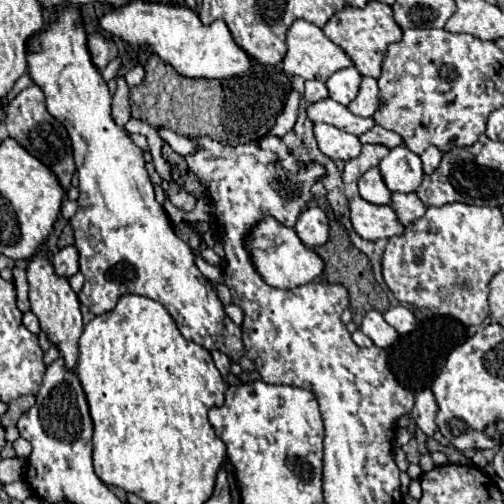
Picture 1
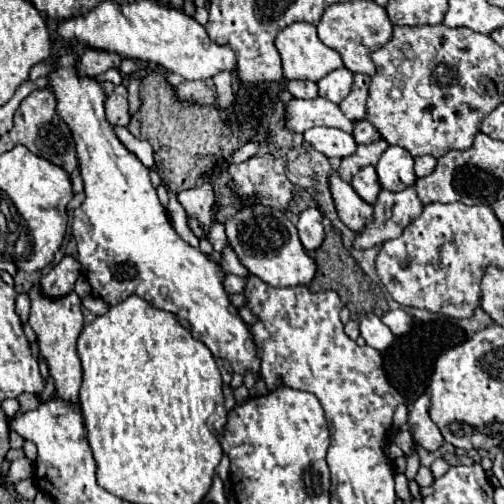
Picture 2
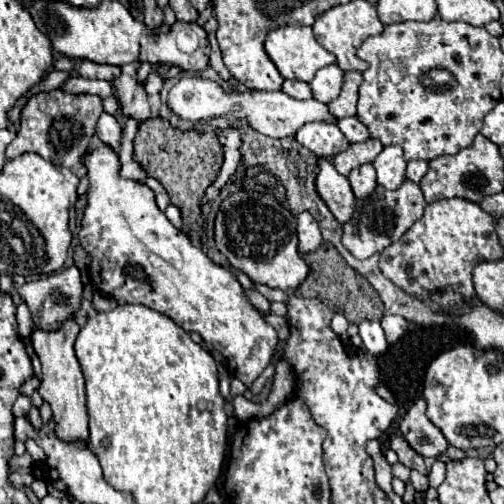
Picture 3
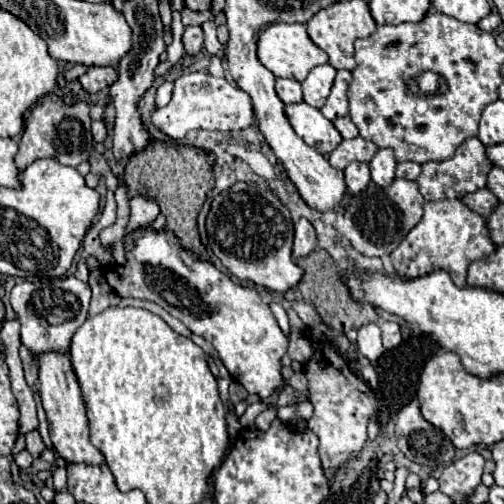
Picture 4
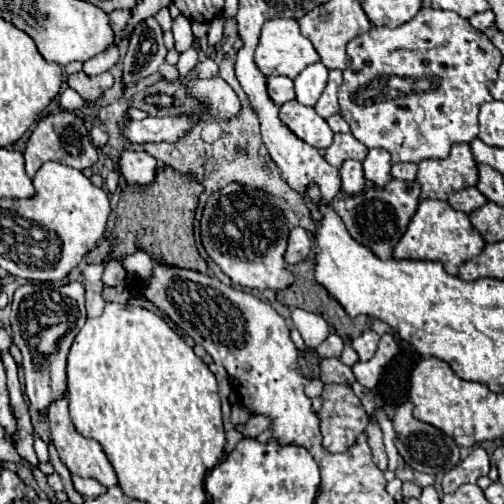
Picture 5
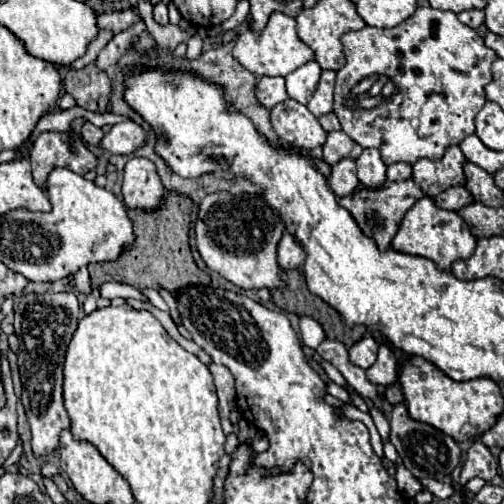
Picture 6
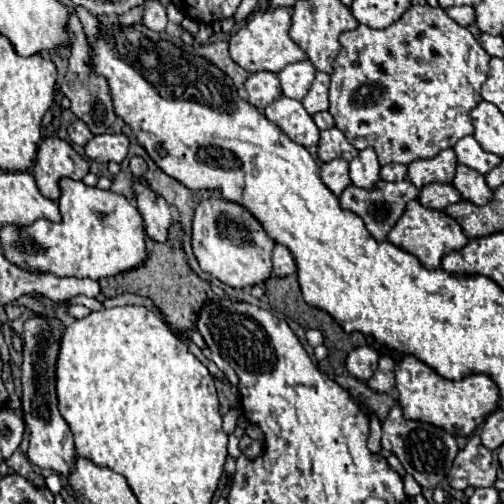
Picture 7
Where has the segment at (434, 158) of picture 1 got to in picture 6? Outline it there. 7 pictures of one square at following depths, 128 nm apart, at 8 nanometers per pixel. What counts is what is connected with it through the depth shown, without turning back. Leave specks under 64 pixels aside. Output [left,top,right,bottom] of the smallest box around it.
[386,162,412,180]

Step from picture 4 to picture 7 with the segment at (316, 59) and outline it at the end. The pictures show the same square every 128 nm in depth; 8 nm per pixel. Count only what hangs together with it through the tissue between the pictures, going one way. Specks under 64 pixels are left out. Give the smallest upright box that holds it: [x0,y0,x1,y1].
[230,8,306,72]

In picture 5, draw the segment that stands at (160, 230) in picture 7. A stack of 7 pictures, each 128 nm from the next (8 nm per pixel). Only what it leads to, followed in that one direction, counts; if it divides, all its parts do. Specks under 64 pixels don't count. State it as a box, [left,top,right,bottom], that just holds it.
[120,150,158,186]

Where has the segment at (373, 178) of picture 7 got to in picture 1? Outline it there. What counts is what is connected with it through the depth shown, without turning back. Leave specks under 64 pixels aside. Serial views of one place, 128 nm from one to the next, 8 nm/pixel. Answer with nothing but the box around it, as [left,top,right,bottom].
[378,146,424,192]

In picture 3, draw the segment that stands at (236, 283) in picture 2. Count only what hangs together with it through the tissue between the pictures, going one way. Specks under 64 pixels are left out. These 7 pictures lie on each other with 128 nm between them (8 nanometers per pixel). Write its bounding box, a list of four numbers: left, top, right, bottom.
[246,290,270,314]

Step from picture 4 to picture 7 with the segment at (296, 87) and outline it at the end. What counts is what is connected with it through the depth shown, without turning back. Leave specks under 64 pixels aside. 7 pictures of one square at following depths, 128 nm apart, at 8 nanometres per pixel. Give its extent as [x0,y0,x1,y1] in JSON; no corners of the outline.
[244,70,282,110]

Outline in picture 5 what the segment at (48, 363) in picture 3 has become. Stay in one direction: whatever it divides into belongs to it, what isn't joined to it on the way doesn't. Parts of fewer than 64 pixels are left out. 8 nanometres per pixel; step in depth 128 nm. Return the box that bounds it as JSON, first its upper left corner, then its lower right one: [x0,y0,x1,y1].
[48,398,118,488]

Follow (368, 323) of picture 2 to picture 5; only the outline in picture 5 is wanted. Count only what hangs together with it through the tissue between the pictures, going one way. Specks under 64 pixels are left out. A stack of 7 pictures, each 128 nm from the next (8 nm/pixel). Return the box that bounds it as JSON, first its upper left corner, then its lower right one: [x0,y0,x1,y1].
[352,330,380,362]

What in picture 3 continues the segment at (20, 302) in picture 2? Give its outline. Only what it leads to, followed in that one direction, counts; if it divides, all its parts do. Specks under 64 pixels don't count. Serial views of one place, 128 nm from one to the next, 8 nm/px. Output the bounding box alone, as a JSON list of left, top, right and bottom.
[16,304,32,336]

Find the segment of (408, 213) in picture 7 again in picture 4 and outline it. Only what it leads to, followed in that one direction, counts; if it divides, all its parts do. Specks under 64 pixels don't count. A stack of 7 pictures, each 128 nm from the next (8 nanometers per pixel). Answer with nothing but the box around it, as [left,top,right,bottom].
[390,198,496,286]

